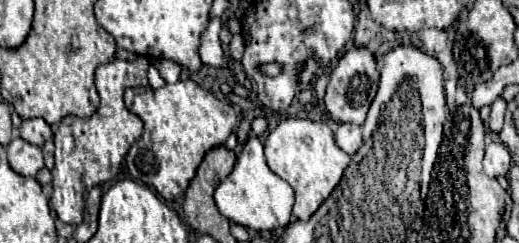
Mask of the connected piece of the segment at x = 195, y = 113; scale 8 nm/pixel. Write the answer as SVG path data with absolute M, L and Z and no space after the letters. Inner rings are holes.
M180 80L158 90L128 88L124 102L144 122L144 132L136 140L138 148L130 148L126 154L126 168L134 180L152 186L166 200L174 200L186 192L204 154L224 144L238 120L230 104L218 100L194 80Z

